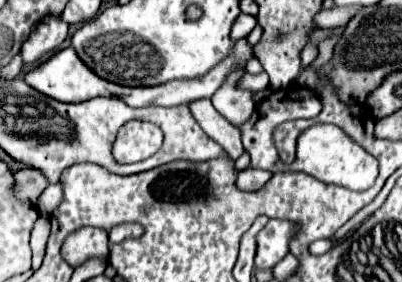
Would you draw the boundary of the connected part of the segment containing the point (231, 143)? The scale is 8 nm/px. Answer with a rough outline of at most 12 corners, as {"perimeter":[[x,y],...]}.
{"perimeter":[[189,104],[199,126],[231,160],[245,150],[241,134],[211,104]]}

